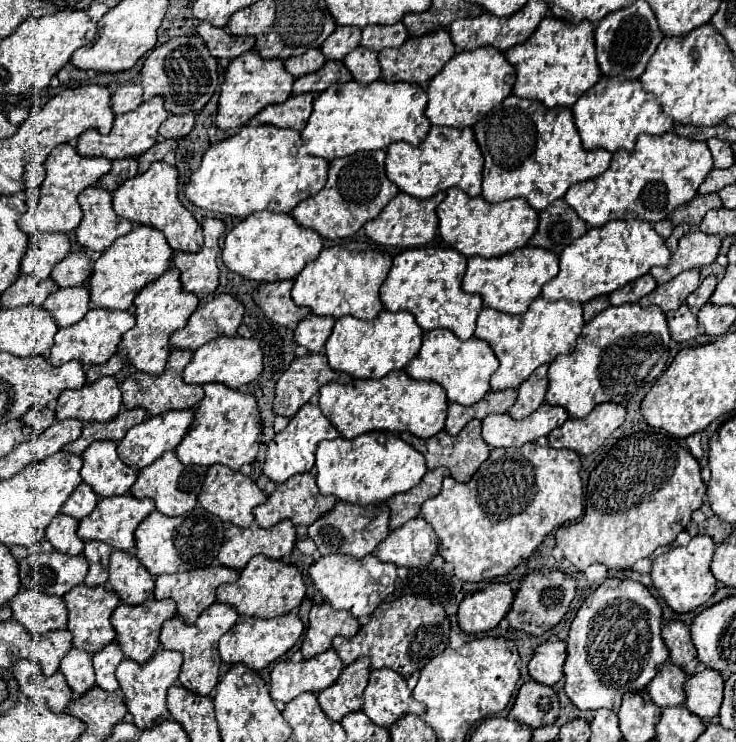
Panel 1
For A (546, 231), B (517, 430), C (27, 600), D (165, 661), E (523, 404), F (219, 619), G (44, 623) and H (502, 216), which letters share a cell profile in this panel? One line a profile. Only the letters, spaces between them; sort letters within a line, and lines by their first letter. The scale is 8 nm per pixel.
A
B
C G
D
E
F
H

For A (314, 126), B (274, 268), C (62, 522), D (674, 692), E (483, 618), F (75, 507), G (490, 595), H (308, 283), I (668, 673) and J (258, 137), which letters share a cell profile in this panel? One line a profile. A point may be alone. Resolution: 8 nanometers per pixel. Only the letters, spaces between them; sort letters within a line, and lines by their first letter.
A
B
C
D I
E G
F
H
J

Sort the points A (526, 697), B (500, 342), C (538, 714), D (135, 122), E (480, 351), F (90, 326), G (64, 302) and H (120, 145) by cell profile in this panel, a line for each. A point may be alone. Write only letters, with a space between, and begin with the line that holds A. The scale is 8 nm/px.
A C
B
D H
E
F
G

